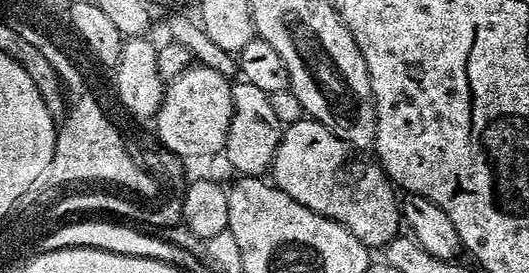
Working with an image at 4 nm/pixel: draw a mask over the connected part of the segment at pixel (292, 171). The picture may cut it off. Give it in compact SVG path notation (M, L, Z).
M304 118L284 127L269 172L270 175L275 175L273 177L275 187L289 194L289 198L345 226L362 244L367 245L368 249L379 250L400 235L401 204L397 196L395 200L396 189L383 173L383 169L374 159L366 160L363 156L366 155L360 154L349 142L337 138L337 134L330 132L320 120Z

